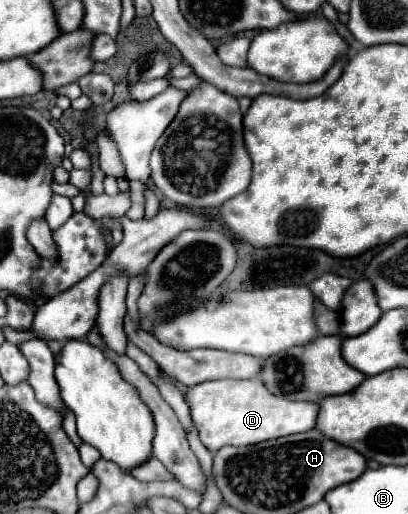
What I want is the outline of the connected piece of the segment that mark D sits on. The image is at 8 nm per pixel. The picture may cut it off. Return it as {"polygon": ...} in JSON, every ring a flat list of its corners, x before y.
{"polygon":[[258,378,250,380,214,380,202,382,186,392,192,422,200,434,202,444,216,452,222,446,248,446,280,436,308,432,314,428,318,404,282,400,266,392]]}

